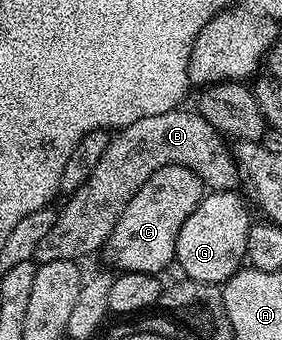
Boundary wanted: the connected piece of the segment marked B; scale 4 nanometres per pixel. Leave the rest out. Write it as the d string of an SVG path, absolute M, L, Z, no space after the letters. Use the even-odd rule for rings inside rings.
M181 106L166 114L138 118L138 122L119 129L109 139L106 154L98 158L98 166L94 166L90 178L86 178L84 185L67 197L68 205L59 209L50 234L42 238L35 255L40 264L51 260L80 262L83 256L99 248L101 251L130 198L134 198L150 174L162 170L162 166L181 164L190 169L208 190L226 192L235 189L236 183L241 183L242 177L229 141L199 112L187 112L186 109Z

